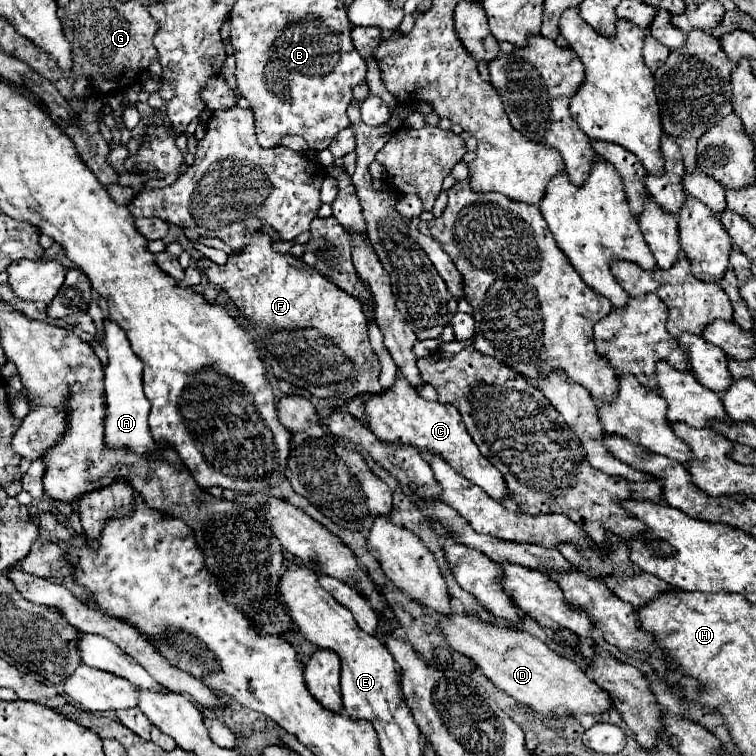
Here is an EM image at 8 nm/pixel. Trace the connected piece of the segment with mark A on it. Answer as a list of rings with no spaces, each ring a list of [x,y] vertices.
[[[104,319],[104,339],[102,339],[106,351],[108,351],[108,365],[104,367],[106,377],[106,443],[110,447],[128,447],[130,451],[142,455],[146,451],[154,451],[156,443],[150,435],[148,427],[148,413],[150,413],[150,403],[144,397],[142,391],[142,369],[144,363],[142,359],[132,351],[126,333],[110,319]]]

